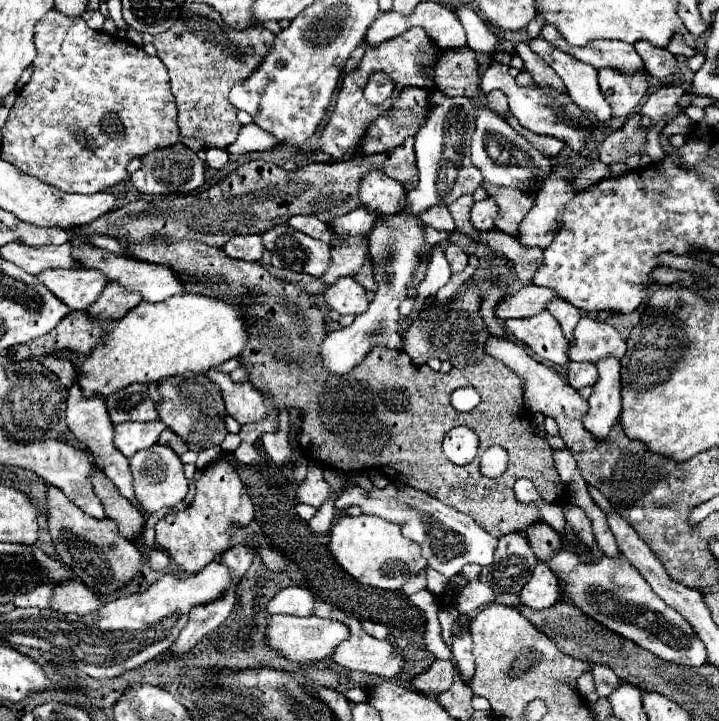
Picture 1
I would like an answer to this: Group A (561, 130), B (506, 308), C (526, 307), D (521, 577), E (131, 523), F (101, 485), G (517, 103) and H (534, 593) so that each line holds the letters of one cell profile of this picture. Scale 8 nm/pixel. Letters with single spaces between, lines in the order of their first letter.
A G
B C
D
E F
H

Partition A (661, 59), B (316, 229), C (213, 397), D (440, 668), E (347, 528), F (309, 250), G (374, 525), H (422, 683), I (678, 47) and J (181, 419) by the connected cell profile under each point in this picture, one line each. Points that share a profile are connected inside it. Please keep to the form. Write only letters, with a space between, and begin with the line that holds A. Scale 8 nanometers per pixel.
A
B
C J
D H
E G
F
I

